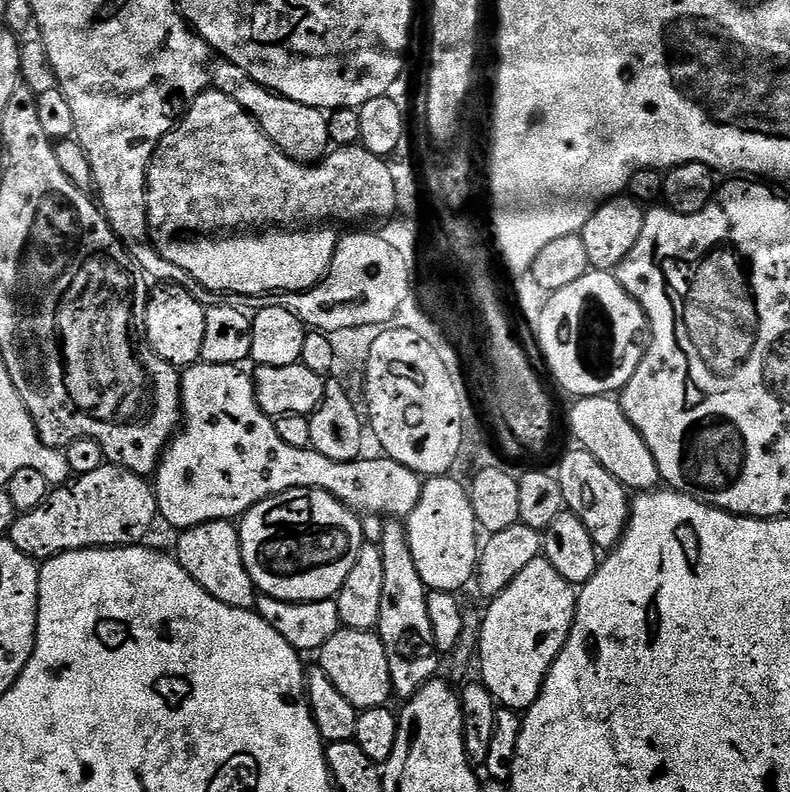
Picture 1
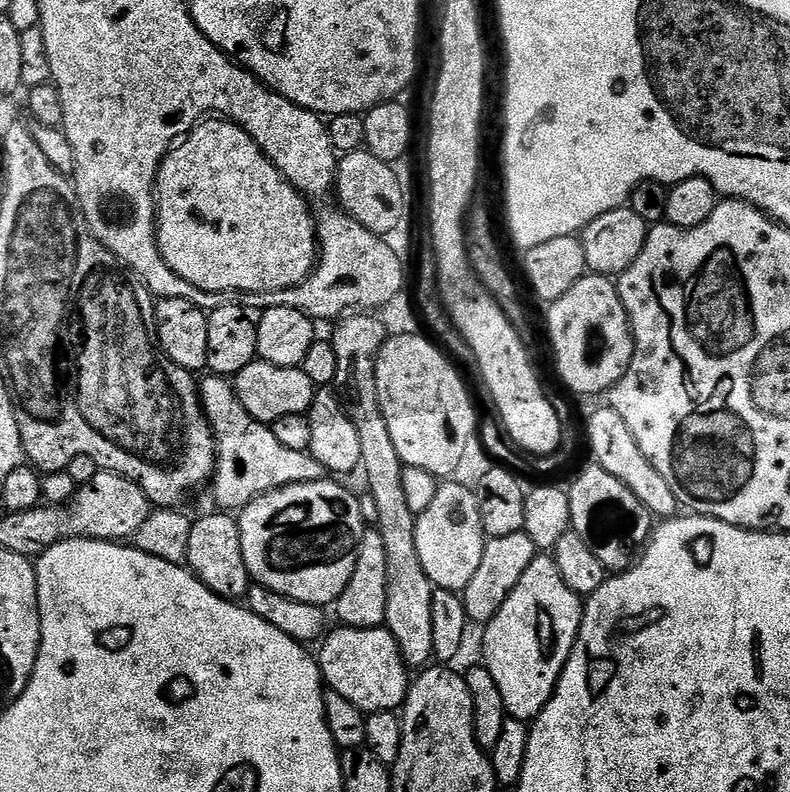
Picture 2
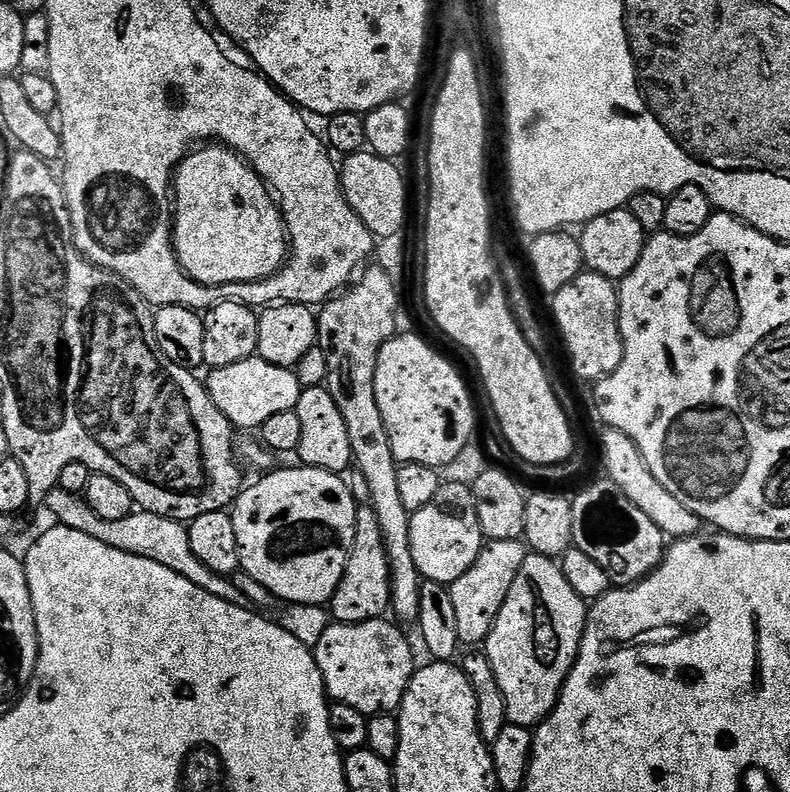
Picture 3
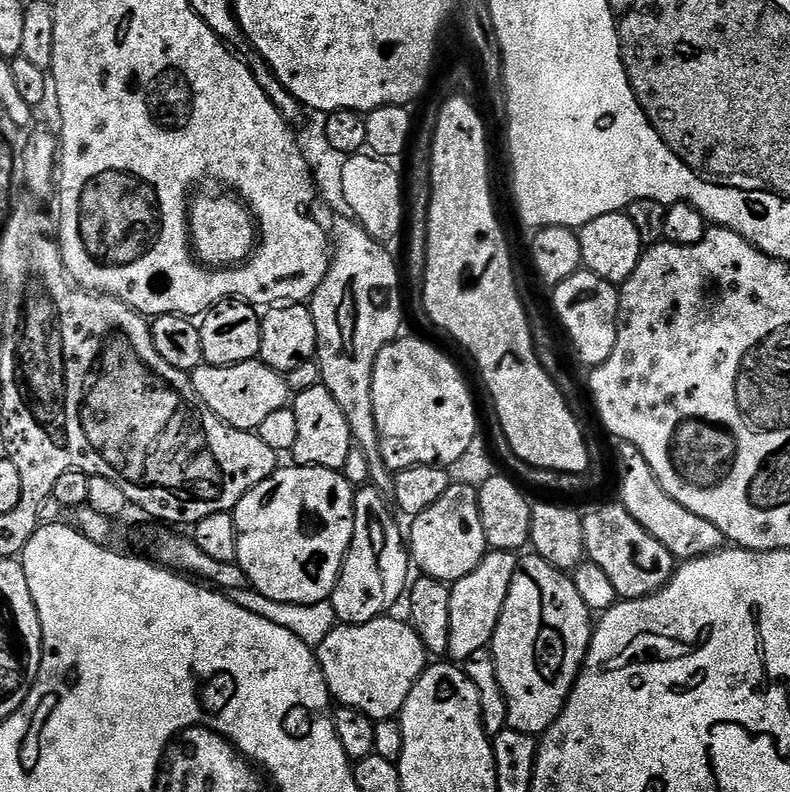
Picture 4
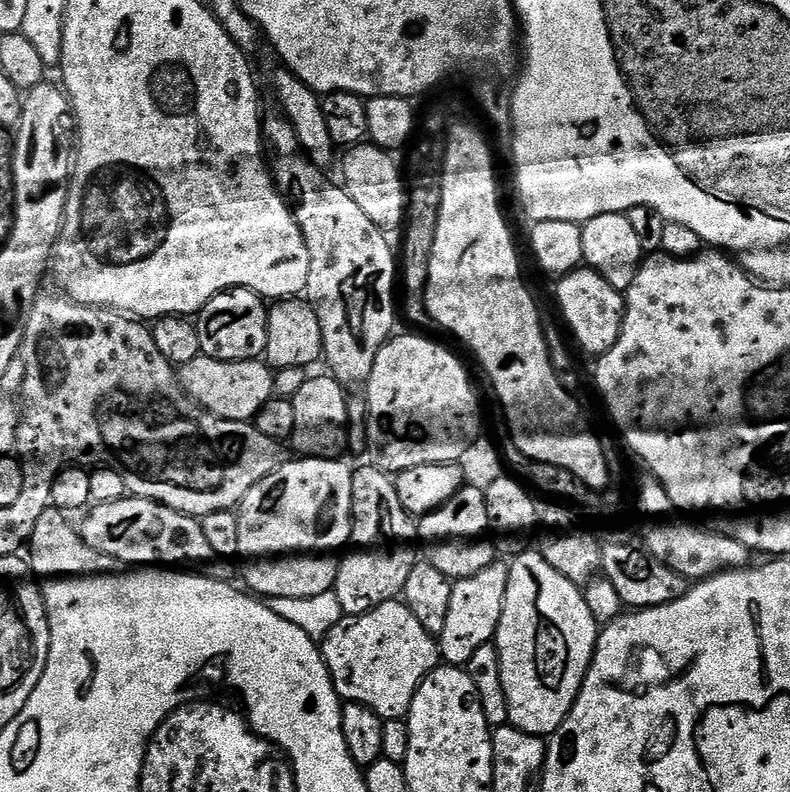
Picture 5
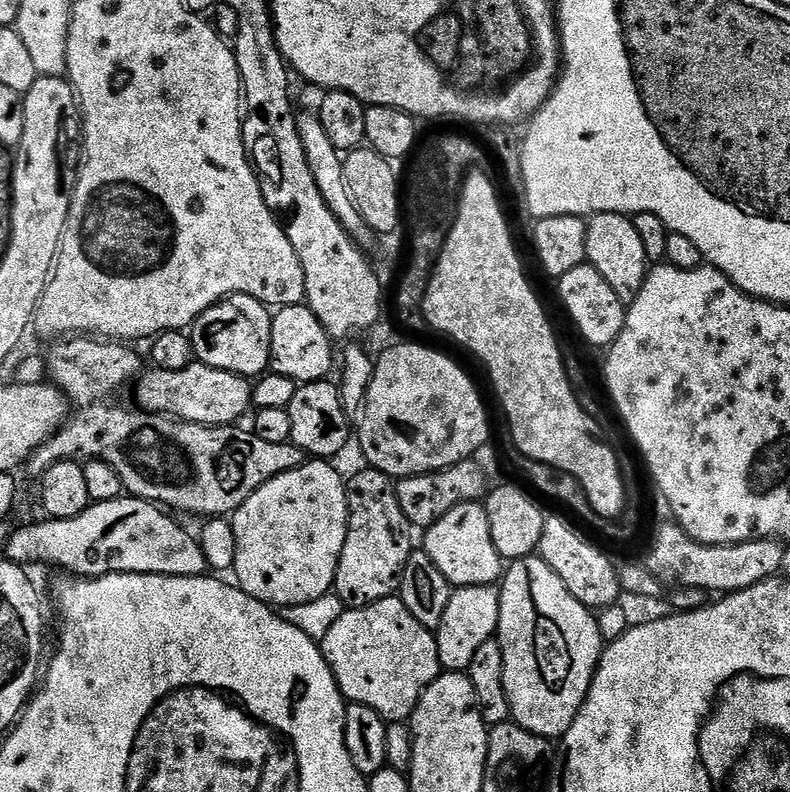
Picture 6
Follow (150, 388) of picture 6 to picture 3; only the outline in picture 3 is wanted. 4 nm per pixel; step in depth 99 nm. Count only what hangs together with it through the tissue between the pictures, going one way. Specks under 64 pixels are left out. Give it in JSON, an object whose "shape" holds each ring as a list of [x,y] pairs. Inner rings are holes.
{"shape":[[[259,354],[234,362],[234,366],[213,368],[207,374],[206,387],[214,406],[218,406],[237,429],[259,430],[274,414],[296,409],[302,391],[293,369],[274,366]]]}

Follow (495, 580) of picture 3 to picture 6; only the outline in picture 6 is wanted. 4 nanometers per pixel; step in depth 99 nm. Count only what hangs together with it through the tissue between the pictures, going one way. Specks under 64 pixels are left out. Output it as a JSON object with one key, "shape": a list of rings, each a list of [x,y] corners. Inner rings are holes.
{"shape":[[[487,584],[456,588],[446,605],[446,614],[442,614],[442,622],[434,629],[441,669],[444,672],[467,673],[475,652],[497,635],[501,623],[502,601],[499,587]]]}

